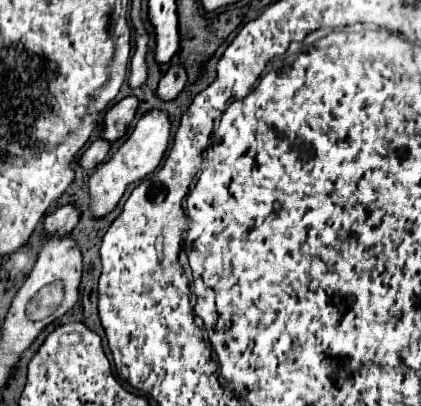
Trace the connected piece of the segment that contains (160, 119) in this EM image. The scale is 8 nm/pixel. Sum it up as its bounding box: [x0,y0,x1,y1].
[88,110,172,218]

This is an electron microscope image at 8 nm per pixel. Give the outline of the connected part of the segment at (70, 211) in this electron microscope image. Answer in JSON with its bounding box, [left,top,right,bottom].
[44,204,82,236]

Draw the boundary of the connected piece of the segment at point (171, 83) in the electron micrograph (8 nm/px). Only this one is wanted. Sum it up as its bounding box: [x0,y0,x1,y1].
[158,64,188,100]

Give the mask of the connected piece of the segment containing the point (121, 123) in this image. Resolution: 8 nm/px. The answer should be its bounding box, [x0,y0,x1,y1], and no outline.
[102,96,138,142]

